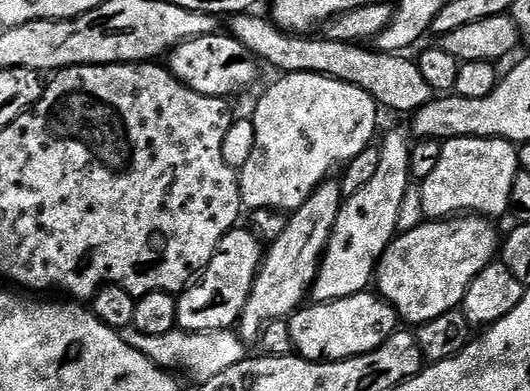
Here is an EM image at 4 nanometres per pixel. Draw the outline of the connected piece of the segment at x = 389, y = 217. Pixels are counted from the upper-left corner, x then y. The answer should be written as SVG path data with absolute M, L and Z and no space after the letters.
M405 129L390 130L380 138L380 165L372 180L360 188L360 192L349 195L336 216L332 236L322 253L322 263L314 281L312 298L315 303L344 300L348 296L367 293L376 278L378 262L382 253L390 247L399 233L400 204L412 185L410 176L410 147L412 138Z

